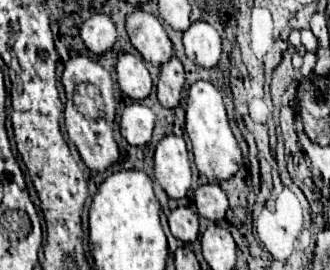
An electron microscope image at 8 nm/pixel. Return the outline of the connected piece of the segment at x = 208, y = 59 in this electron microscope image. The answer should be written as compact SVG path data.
M206 21L192 23L184 31L184 49L188 59L196 61L200 67L212 69L222 53L220 33Z

